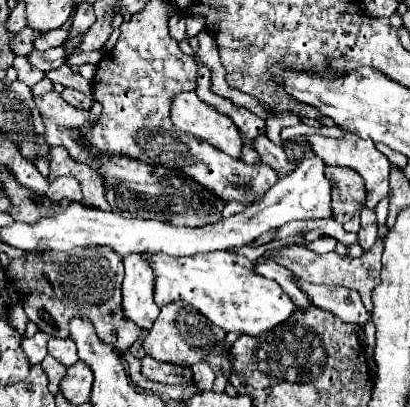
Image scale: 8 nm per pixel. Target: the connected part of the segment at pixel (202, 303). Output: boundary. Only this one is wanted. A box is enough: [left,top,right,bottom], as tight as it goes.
[143,252,297,336]

